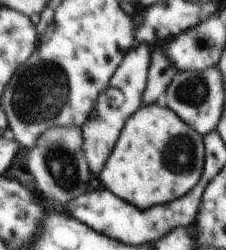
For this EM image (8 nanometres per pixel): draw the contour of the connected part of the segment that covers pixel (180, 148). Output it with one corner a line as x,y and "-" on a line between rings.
157,103
142,105
127,119
97,178
113,195
148,209
183,197
197,185
203,168
204,137
169,107

